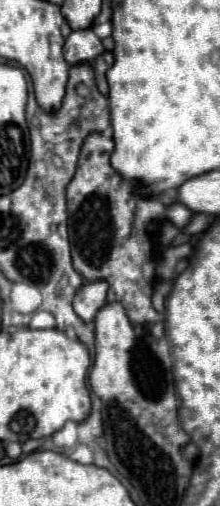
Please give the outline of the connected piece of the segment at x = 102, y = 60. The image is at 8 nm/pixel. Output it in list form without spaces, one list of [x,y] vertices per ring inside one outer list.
[[[111,52],[101,54],[101,56],[99,56],[99,58],[93,62],[93,70],[95,70],[95,82],[97,82],[97,88],[99,88],[99,92],[101,92],[103,96],[107,96],[107,80],[105,80],[105,72],[107,72],[107,68],[111,66],[111,62],[113,62]]]

